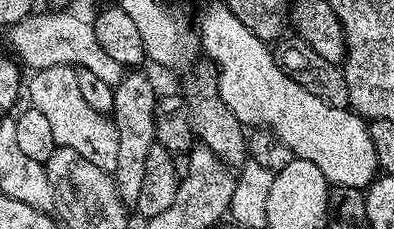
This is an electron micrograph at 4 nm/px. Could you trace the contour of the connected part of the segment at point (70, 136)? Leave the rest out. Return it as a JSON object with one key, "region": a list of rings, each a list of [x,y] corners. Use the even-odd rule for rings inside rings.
{"region":[[[71,65],[47,67],[36,70],[32,76],[27,81],[28,104],[47,118],[47,124],[55,135],[55,143],[59,147],[71,147],[71,151],[79,151],[83,159],[112,174],[115,162],[119,160],[119,135],[115,131],[112,116],[95,111],[83,99],[83,94],[79,92],[77,69]]]}

